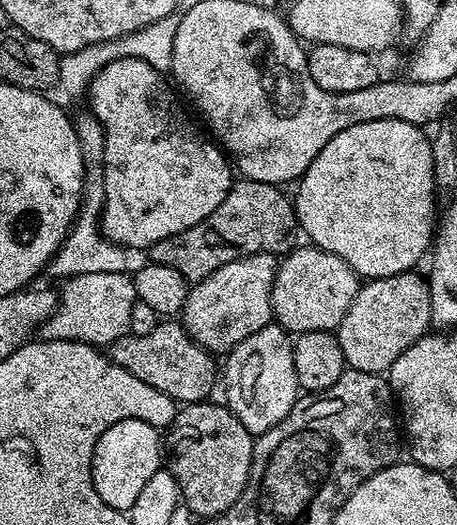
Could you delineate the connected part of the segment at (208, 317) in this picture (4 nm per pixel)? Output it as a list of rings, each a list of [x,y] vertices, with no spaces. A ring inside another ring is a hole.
[[[258,252],[241,256],[213,270],[209,278],[198,281],[188,291],[181,313],[183,329],[212,354],[232,352],[238,344],[245,342],[245,338],[249,338],[249,334],[257,334],[257,330],[272,323],[271,291],[276,267],[276,257],[268,252]]]

